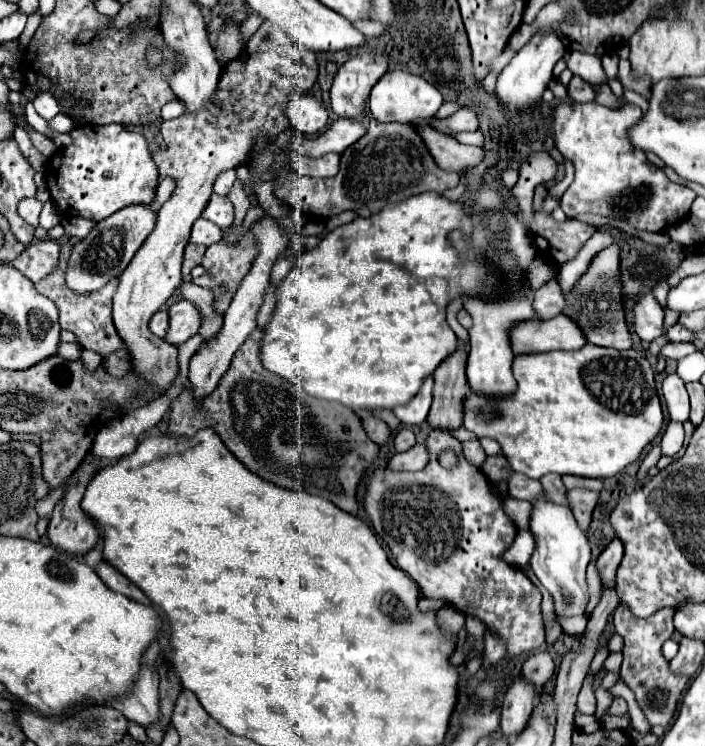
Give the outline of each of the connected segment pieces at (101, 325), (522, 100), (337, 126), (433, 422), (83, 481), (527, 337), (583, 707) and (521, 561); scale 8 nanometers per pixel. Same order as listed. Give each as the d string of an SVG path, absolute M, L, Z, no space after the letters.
M61 245L59 270L53 272L51 276L45 276L41 282L35 284L35 288L51 298L59 310L59 324L63 330L71 330L79 344L87 350L95 350L99 352L103 358L113 354L115 350L123 348L123 340L121 336L117 334L115 330L115 324L113 324L113 318L111 318L111 298L113 298L113 292L115 292L115 286L119 286L119 278L113 278L111 282L107 282L107 286L103 286L103 290L95 290L95 294L75 294L65 281L65 273L67 270L67 264L71 256L72 245Z
M541 28L539 32L535 32L533 38L513 56L513 60L499 74L495 88L499 102L503 102L511 112L531 110L535 104L539 104L543 90L553 78L553 66L563 54L565 54L565 46L553 28Z
M339 118L335 120L327 132L323 132L319 138L315 140L307 140L307 138L295 138L293 140L293 148L299 154L305 156L323 156L327 152L337 152L341 154L345 148L349 148L351 144L355 144L359 138L363 138L363 134L367 134L367 128L363 126L361 120L357 118Z
M459 346L453 354L449 354L439 368L433 372L435 388L433 388L433 404L427 416L427 424L433 430L457 430L461 422L461 406L467 396L467 350Z
M89 454L81 462L81 466L75 470L75 474L71 476L71 480L75 484L71 484L67 494L57 502L57 506L55 506L55 510L53 510L53 514L49 518L49 528L47 528L47 540L51 542L51 546L61 548L61 550L65 550L65 552L69 552L69 554L73 554L77 558L83 558L95 546L95 542L99 540L99 530L97 530L95 522L91 518L87 518L87 514L79 506L81 498L83 498L83 492L85 492L89 480L91 480L91 476L95 474L95 462L97 462L97 458Z
M565 314L551 320L527 320L511 330L511 344L515 354L549 352L549 350L579 350L587 344L583 330L565 318Z
M587 680L579 692L576 708L579 708L581 714L593 714L595 712L595 696L591 690L591 680Z
M521 530L513 542L513 546L507 550L505 560L513 566L527 566L531 560L531 554L535 550L533 534L529 530Z

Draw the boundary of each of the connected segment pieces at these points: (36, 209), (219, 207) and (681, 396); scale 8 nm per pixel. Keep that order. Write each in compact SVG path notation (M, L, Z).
M29 198L29 200L23 200L19 202L19 216L25 218L31 226L37 226L37 220L39 220L39 212L41 212L43 204L37 200L37 198Z
M213 194L201 214L205 220L211 220L213 224L217 224L221 230L227 230L233 220L235 220L235 214L233 214L233 204L225 198L225 196L217 196Z
M669 374L663 380L663 398L665 398L671 422L689 420L689 396L683 380L677 374Z

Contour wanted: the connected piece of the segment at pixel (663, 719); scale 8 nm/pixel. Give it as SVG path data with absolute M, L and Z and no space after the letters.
M619 604L615 614L613 614L613 624L615 632L623 636L625 648L623 648L623 664L621 664L621 680L635 692L635 698L645 712L647 720L651 726L661 724L669 726L673 722L673 716L677 712L677 702L685 690L685 684L689 678L673 676L669 672L669 664L661 654L661 646L665 640L671 638L673 634L673 608L663 608L655 612L649 618L635 618L627 606Z

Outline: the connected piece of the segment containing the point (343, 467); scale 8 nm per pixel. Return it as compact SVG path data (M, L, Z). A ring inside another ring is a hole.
M247 338L235 352L229 370L213 394L205 396L201 404L193 400L187 386L171 404L169 434L191 436L209 426L221 436L235 458L263 480L327 498L341 510L357 516L357 486L367 468L375 464L377 446L367 438L353 410L337 402L313 398L263 368L259 348L259 340Z

